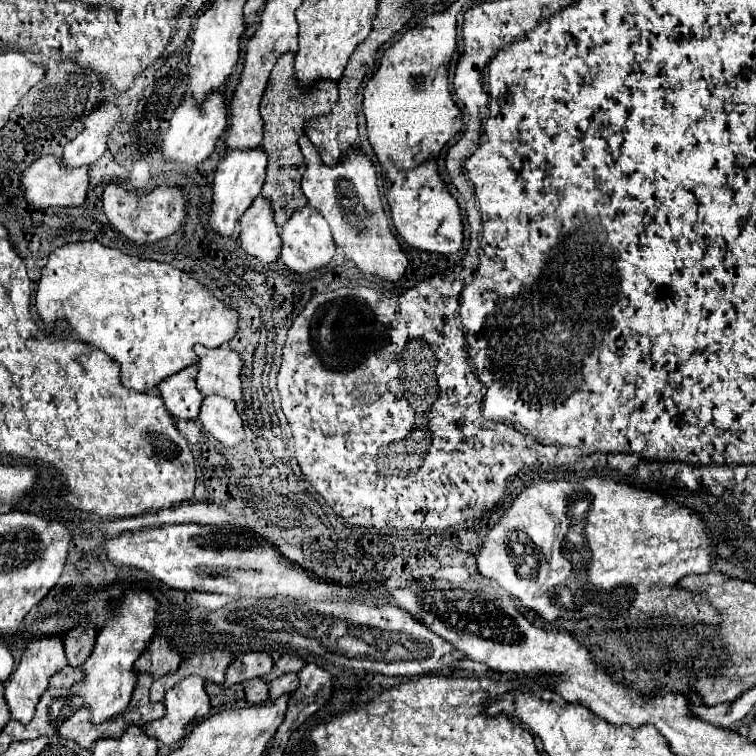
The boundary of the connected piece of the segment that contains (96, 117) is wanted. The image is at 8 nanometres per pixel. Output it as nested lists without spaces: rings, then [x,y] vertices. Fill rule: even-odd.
[[[111,102],[99,104],[87,118],[81,134],[65,146],[63,160],[67,166],[93,164],[105,150],[113,128],[119,124],[119,108]]]

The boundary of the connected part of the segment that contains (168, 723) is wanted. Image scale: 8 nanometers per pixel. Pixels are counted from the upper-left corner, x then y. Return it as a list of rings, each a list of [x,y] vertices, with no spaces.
[[[197,674],[183,678],[165,694],[167,712],[163,718],[145,726],[147,736],[171,746],[181,742],[197,722],[209,716],[211,700],[205,692],[205,680]]]

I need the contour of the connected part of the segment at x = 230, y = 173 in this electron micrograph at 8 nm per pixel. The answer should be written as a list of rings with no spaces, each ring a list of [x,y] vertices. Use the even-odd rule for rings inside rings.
[[[263,148],[253,150],[227,150],[225,158],[215,168],[215,180],[213,180],[213,206],[209,212],[211,226],[221,236],[231,236],[235,222],[241,218],[241,214],[251,206],[251,202],[261,192],[261,186],[265,182],[265,168],[267,168],[267,154]]]

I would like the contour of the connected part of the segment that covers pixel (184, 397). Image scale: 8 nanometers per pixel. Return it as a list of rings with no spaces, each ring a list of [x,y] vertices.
[[[187,366],[157,386],[159,396],[175,418],[197,420],[197,410],[201,408],[203,396],[195,386],[195,378],[197,366]]]

